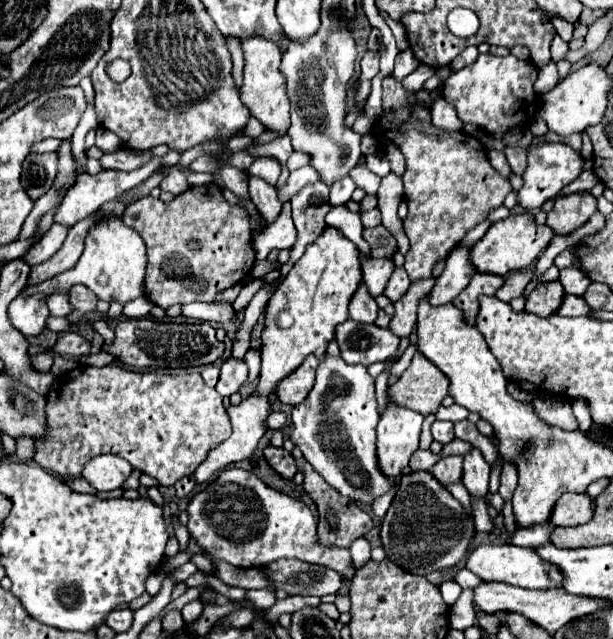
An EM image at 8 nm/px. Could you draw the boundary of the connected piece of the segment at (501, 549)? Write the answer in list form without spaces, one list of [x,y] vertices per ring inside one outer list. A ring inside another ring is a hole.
[[[481,544],[467,558],[467,570],[485,582],[505,582],[519,588],[557,588],[563,584],[561,572],[533,552],[533,548],[519,548],[513,544]]]

